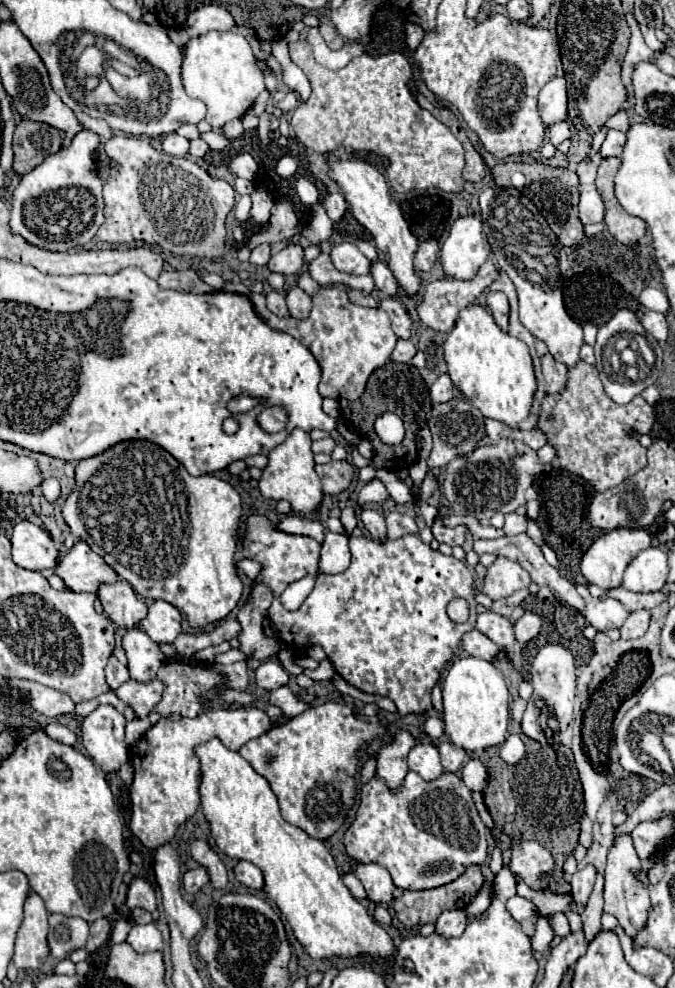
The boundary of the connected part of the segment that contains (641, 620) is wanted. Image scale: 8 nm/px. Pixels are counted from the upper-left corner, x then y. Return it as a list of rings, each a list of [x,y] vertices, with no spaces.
[[[638,610],[638,612],[632,612],[632,614],[628,616],[628,620],[624,622],[624,626],[620,628],[620,634],[622,634],[624,640],[640,638],[640,636],[646,634],[648,624],[650,624],[650,610]]]

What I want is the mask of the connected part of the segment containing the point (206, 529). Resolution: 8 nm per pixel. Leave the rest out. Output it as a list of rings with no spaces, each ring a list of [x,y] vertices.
[[[126,440],[98,456],[80,460],[76,466],[76,484],[64,502],[62,516],[72,534],[88,542],[122,580],[132,584],[136,594],[148,600],[160,598],[170,602],[192,628],[220,622],[242,598],[244,584],[234,562],[242,516],[240,494],[214,474],[190,476],[172,454],[154,442]]]

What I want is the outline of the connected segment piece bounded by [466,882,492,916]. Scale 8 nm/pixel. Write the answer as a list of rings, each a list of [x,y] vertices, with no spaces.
[[[484,882],[482,888],[480,888],[480,892],[476,894],[476,898],[468,904],[466,912],[472,914],[472,916],[480,916],[490,906],[490,902],[492,902],[490,892],[492,892],[492,882]]]

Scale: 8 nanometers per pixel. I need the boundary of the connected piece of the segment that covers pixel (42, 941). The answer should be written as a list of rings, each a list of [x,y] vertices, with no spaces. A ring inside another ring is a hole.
[[[30,892],[24,902],[24,920],[16,936],[16,948],[12,962],[22,970],[36,970],[48,956],[48,912],[44,900]]]

